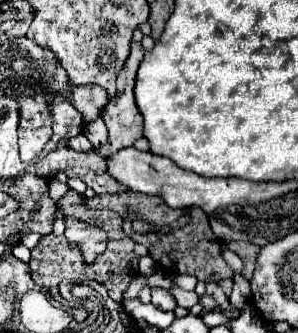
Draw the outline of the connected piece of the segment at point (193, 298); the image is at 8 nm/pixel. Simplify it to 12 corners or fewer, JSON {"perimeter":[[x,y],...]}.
{"perimeter":[[176,287],[172,295],[178,305],[190,309],[200,301],[196,291],[182,291]]}

